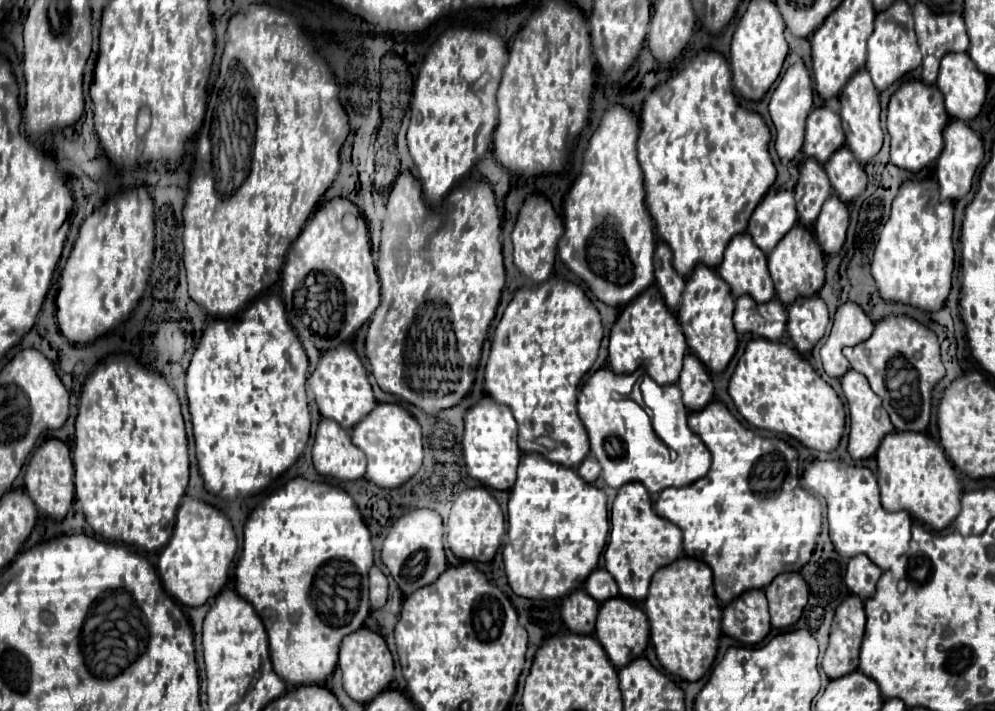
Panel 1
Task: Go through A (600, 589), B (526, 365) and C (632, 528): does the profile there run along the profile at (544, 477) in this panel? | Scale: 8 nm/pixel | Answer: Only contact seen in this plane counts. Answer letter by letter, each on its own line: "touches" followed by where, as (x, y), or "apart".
A: touches (587, 577)
B: touches (549, 459)
C: touches (608, 535)

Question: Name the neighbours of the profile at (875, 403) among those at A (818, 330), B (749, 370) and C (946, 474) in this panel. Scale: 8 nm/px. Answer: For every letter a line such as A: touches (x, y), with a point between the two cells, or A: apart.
A: apart
B: touches (845, 407)
C: touches (881, 440)

